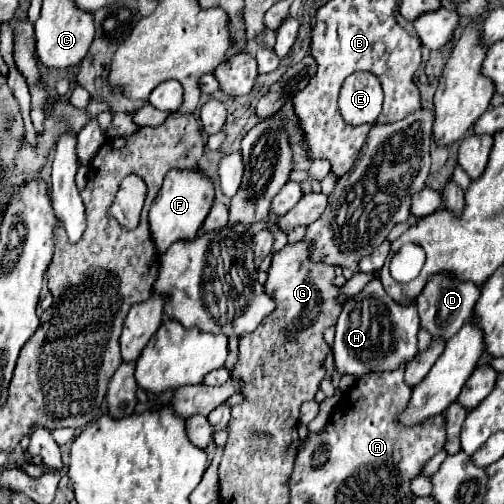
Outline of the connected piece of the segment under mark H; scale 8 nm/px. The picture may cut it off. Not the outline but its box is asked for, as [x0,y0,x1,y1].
[334,278,420,376]

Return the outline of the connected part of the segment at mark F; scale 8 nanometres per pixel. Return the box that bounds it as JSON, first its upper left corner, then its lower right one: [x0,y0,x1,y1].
[150,170,214,254]

